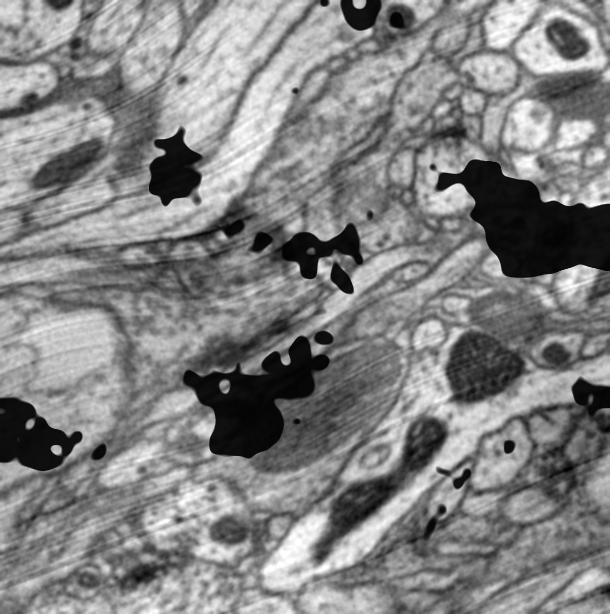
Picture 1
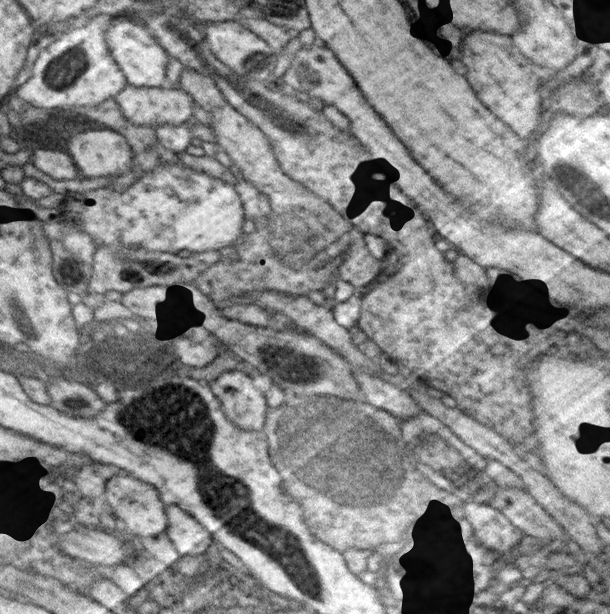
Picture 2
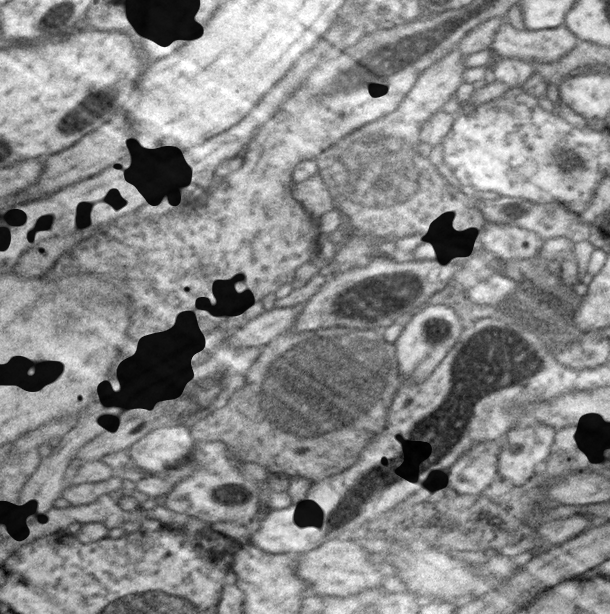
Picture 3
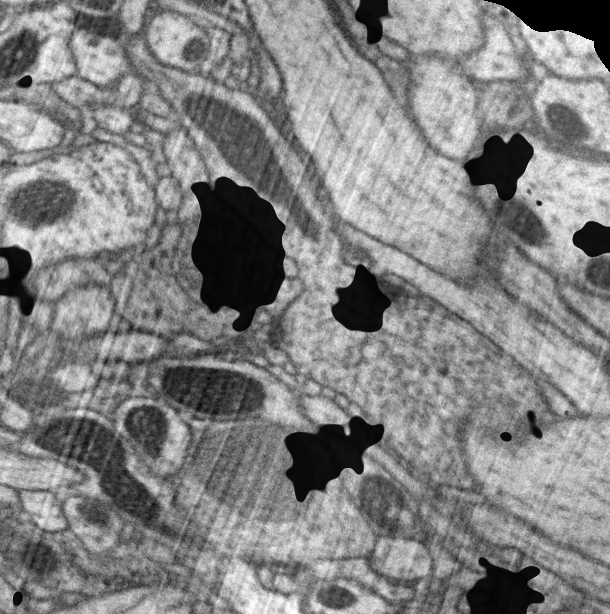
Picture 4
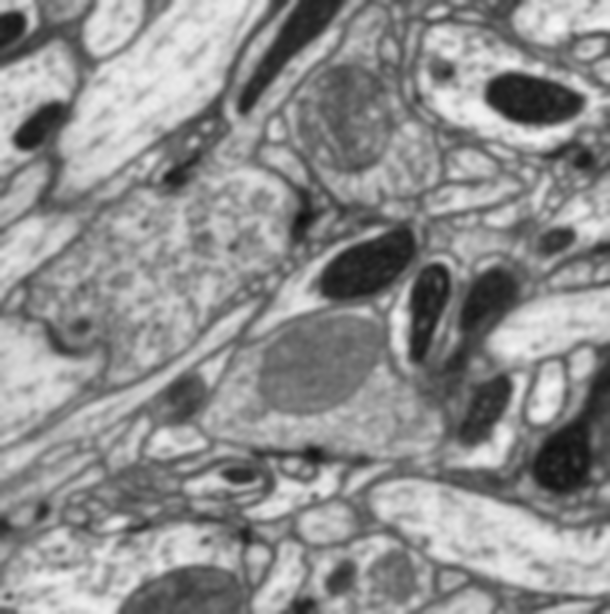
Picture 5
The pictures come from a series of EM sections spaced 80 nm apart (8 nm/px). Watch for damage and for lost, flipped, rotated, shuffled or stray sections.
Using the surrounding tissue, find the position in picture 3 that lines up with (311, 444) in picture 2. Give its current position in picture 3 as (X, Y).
(353, 375)

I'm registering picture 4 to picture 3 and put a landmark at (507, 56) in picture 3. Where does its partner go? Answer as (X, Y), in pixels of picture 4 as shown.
(120, 112)

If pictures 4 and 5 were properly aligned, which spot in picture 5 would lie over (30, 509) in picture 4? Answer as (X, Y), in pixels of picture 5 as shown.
(559, 390)

